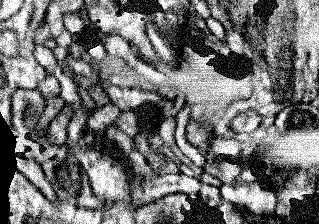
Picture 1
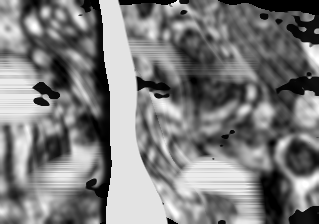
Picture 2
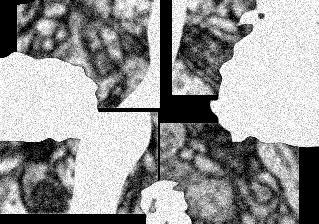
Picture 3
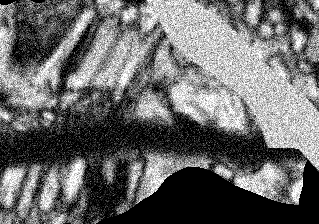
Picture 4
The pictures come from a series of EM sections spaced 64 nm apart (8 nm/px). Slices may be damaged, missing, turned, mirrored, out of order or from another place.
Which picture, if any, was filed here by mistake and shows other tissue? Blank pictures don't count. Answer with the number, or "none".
none

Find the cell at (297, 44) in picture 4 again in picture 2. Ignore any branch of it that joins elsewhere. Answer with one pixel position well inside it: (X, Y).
(34, 28)

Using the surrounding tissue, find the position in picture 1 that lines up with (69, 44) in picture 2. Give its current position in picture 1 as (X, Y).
(74, 67)

